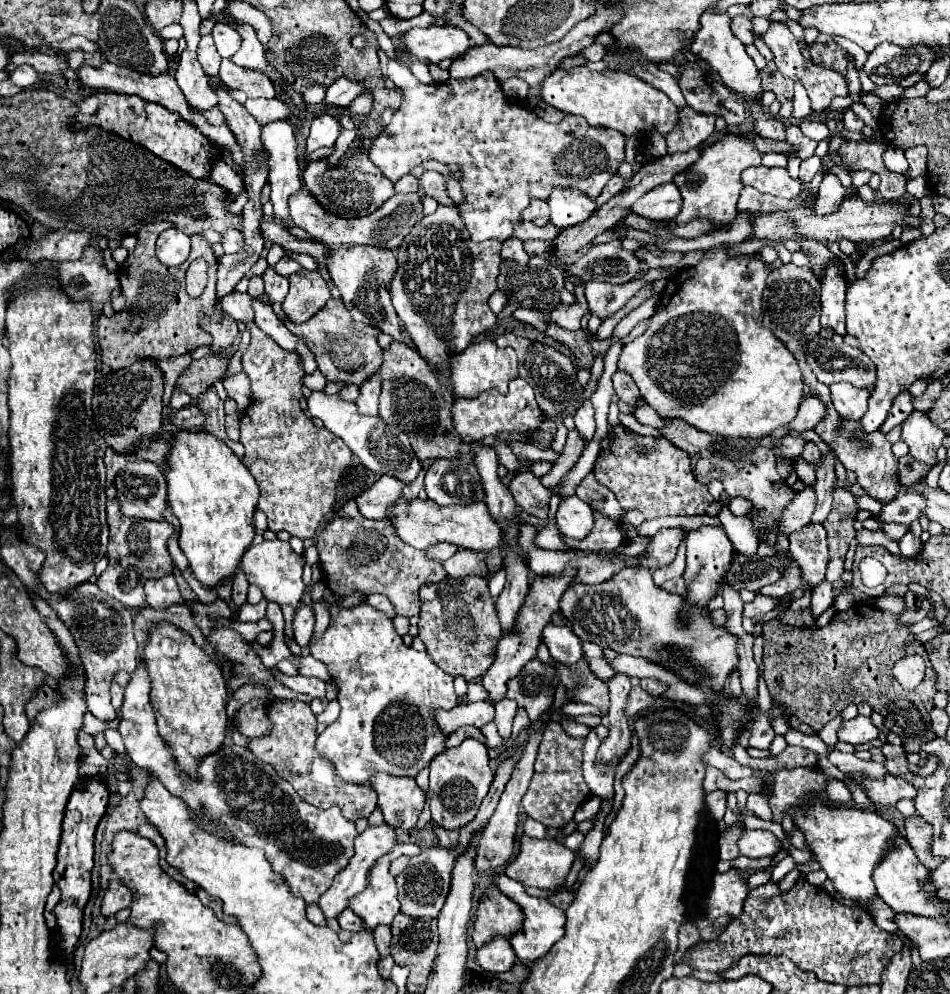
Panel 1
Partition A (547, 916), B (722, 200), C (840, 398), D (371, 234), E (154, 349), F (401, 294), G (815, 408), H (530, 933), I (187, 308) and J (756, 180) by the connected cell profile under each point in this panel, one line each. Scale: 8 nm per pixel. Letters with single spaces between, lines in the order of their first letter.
A H
B
C
D
E I
F
G
J

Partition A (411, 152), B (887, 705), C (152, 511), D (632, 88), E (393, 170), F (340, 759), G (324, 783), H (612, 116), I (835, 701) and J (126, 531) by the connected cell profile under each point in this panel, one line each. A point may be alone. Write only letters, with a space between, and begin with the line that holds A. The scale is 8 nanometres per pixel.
A E
B I
C
D H
F
G
J

